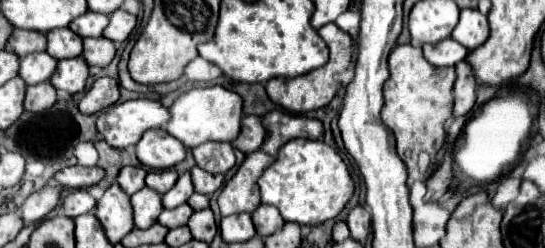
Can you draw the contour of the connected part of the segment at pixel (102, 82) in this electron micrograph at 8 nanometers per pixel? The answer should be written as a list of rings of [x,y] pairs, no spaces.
[[[98,78],[94,82],[94,86],[84,94],[78,108],[84,114],[96,114],[100,110],[106,110],[106,108],[114,106],[118,102],[118,98],[120,98],[118,82],[112,80],[112,78]]]

